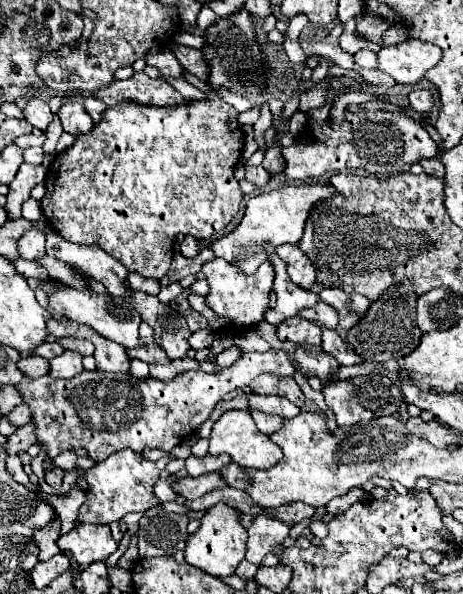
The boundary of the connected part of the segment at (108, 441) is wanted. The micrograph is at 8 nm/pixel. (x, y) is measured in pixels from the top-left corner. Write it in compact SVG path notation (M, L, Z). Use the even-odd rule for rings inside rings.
M270 349L266 353L244 353L234 365L216 367L214 373L206 373L204 369L184 371L168 383L152 379L152 377L138 379L130 373L106 373L106 371L86 371L84 369L72 379L54 379L50 375L38 377L38 379L24 377L18 383L18 389L22 393L22 399L32 407L38 443L42 445L42 449L46 449L50 457L56 457L58 453L66 449L84 447L92 459L104 461L108 455L120 449L136 449L136 453L140 453L142 449L150 447L150 449L162 449L170 453L176 445L180 445L192 431L196 431L210 417L218 401L228 399L232 393L246 387L252 379L256 379L262 373L292 377L294 369L284 351Z

